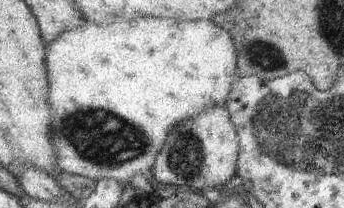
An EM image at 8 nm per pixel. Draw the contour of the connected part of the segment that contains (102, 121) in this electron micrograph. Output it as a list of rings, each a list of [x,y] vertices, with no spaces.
[[[139,17],[132,21],[113,23],[101,26],[92,22],[83,22],[76,29],[65,31],[52,44],[47,45],[47,70],[50,73],[50,103],[52,103],[52,117],[54,117],[54,145],[58,153],[59,167],[62,174],[72,173],[85,176],[94,182],[104,178],[112,178],[128,183],[134,175],[143,173],[149,175],[153,165],[157,163],[157,157],[170,137],[170,131],[177,128],[183,121],[194,119],[208,108],[214,106],[227,107],[233,85],[240,79],[237,76],[238,51],[233,37],[221,25],[212,20],[180,21],[177,19]]]

